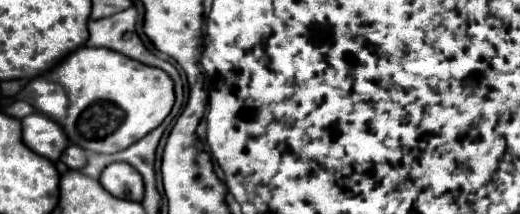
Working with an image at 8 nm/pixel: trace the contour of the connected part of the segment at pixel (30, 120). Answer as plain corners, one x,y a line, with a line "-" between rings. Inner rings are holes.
32,112
20,122
22,122
24,144
36,154
56,162
64,152
64,148
68,146
68,138
62,132
62,128
58,128
54,120
50,120
48,116
42,116
40,112

